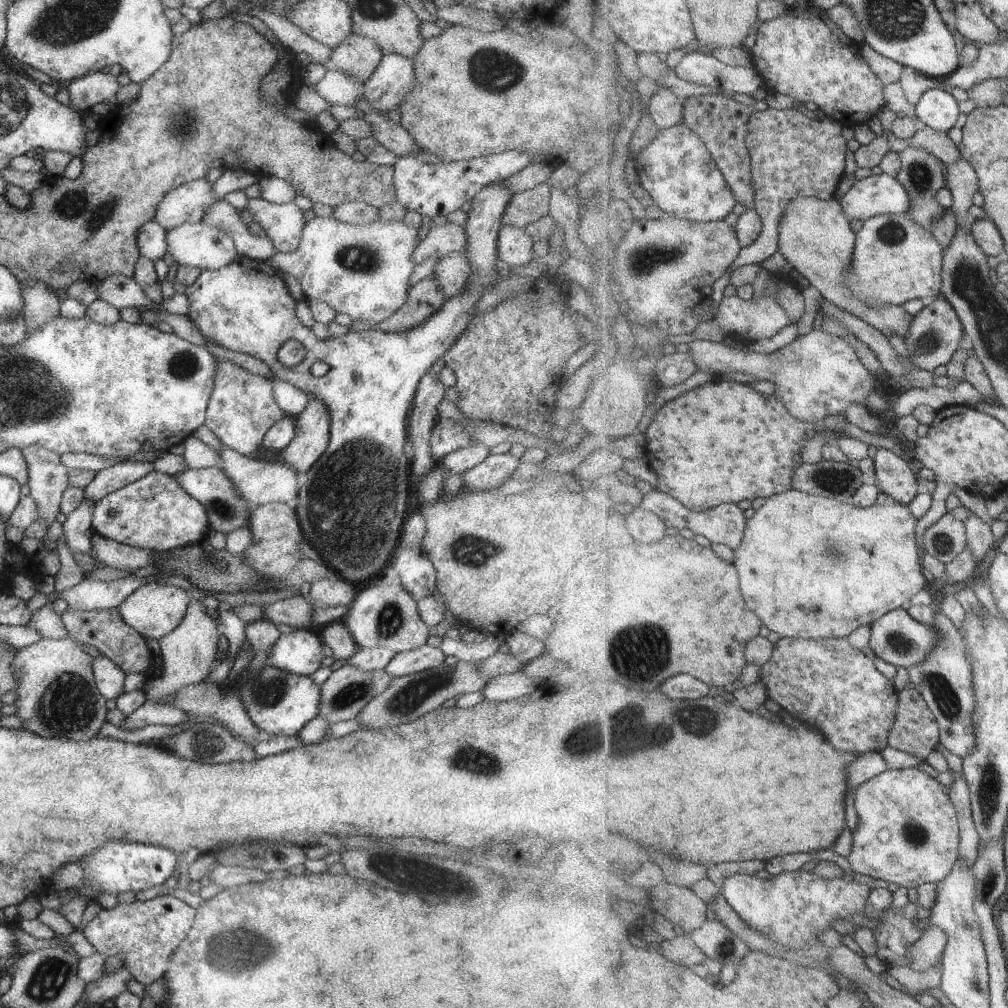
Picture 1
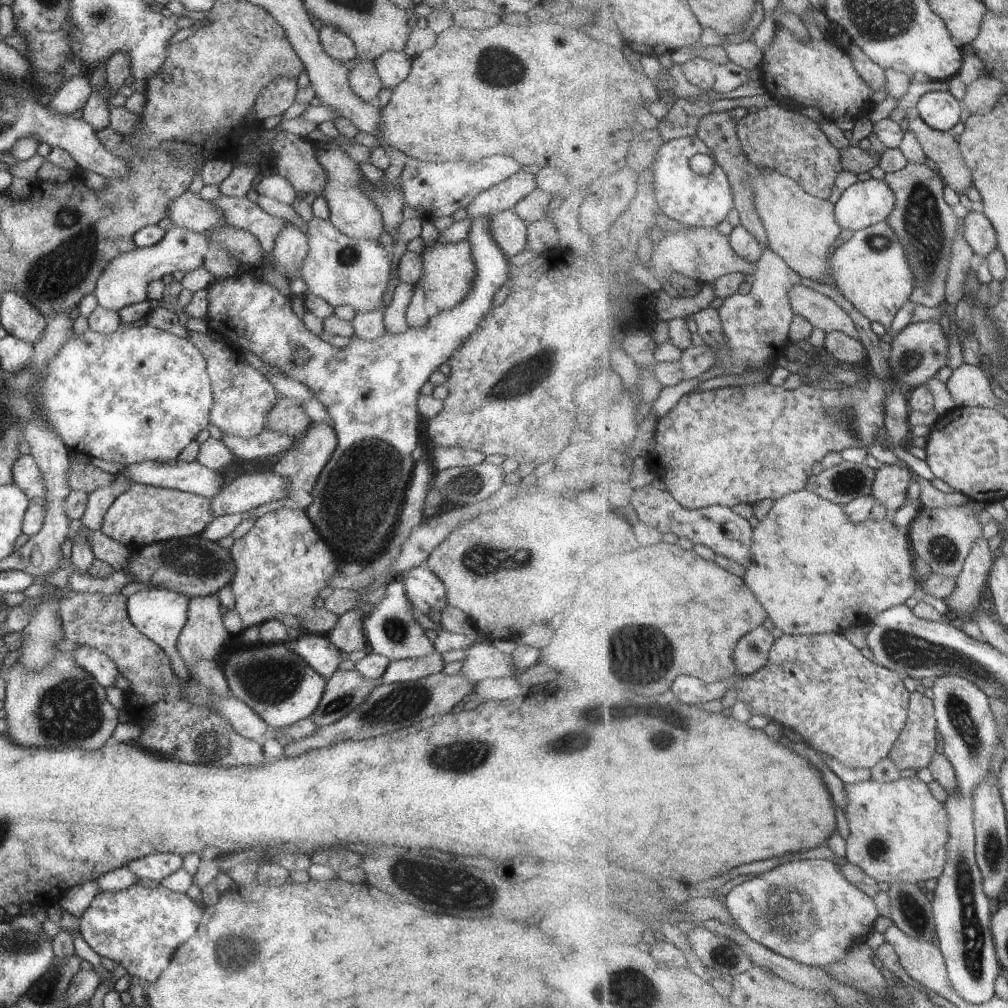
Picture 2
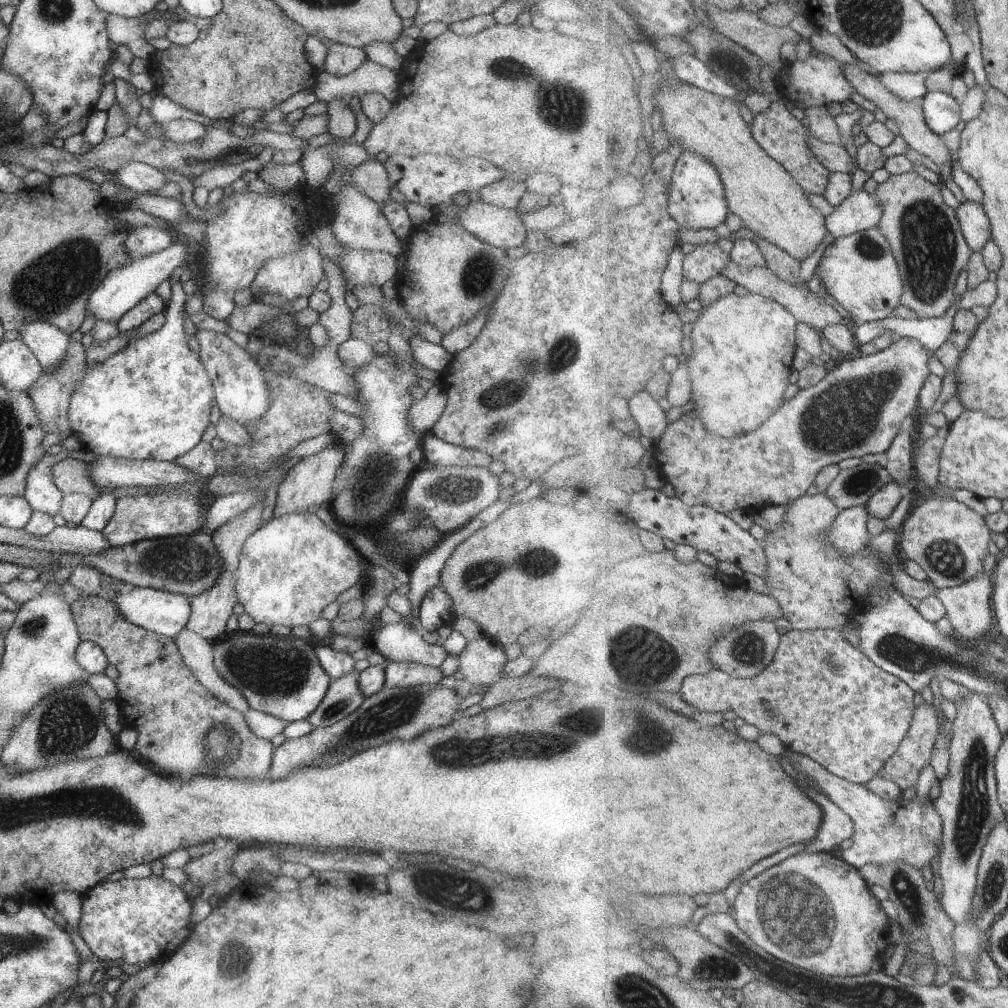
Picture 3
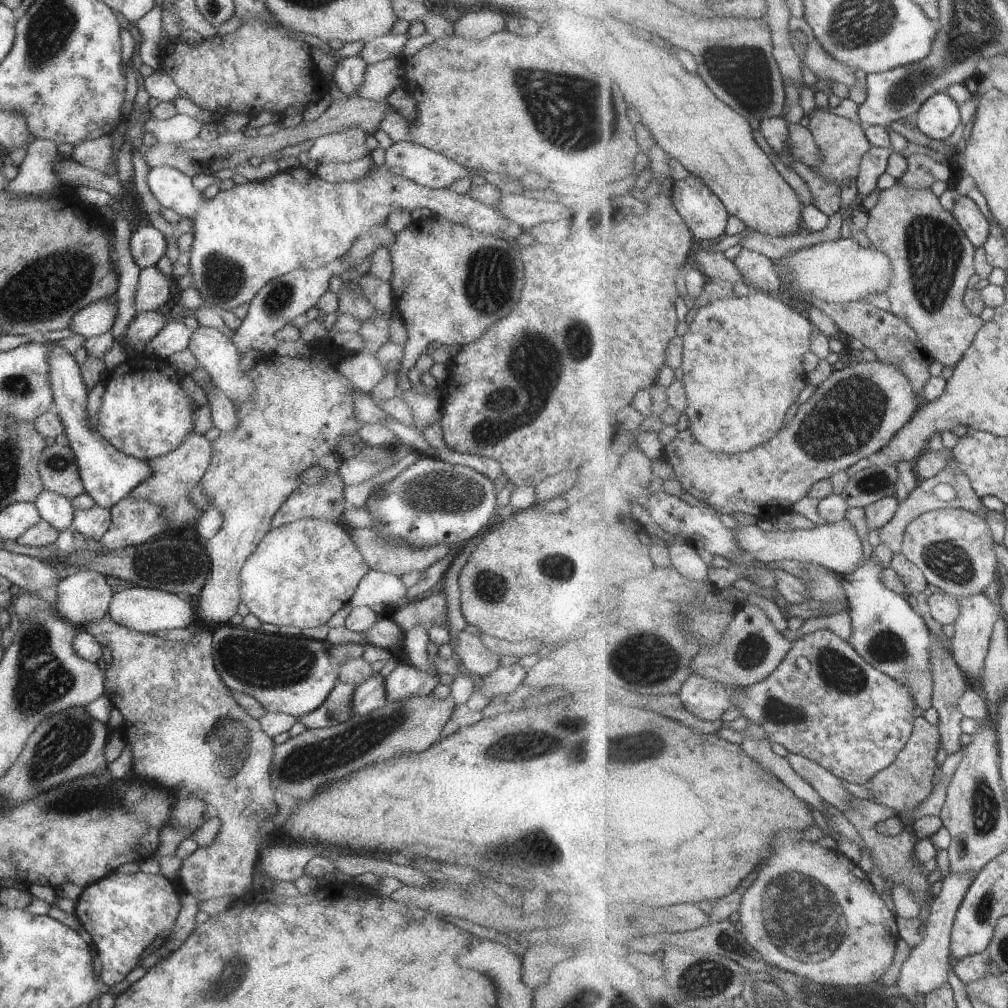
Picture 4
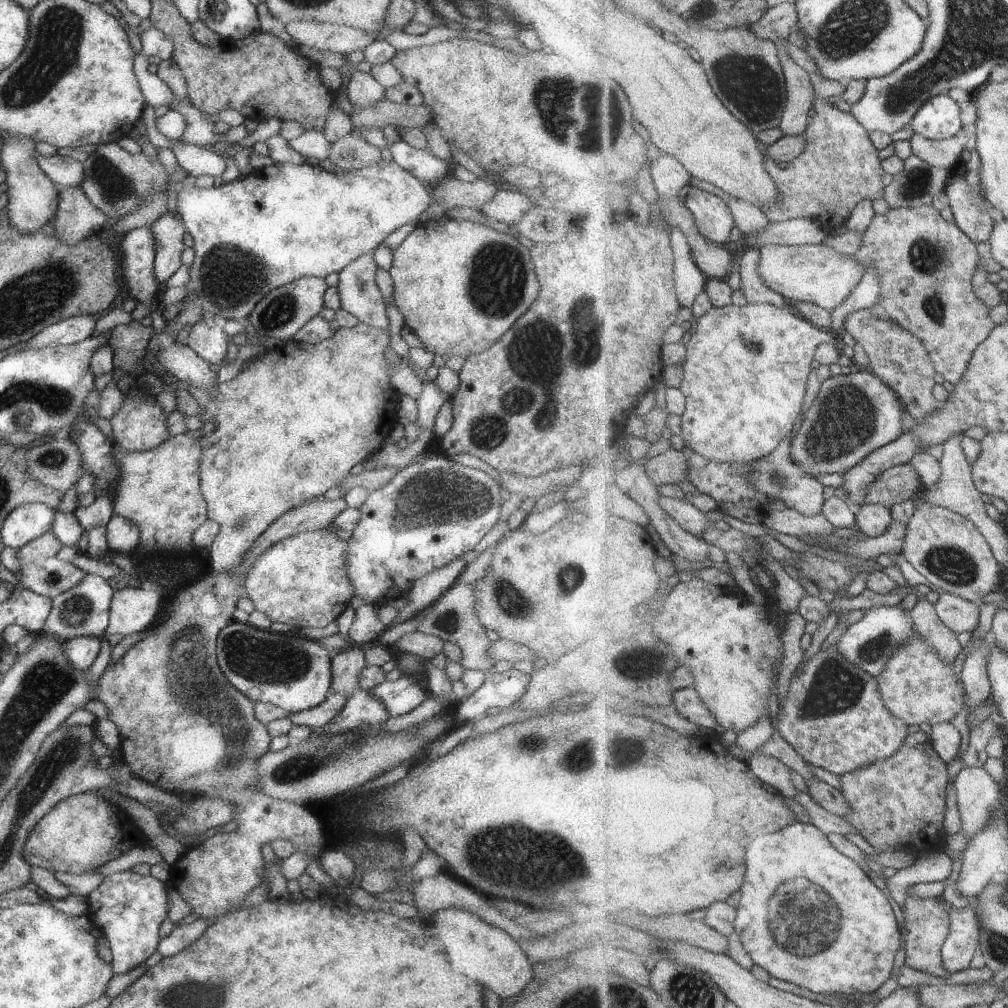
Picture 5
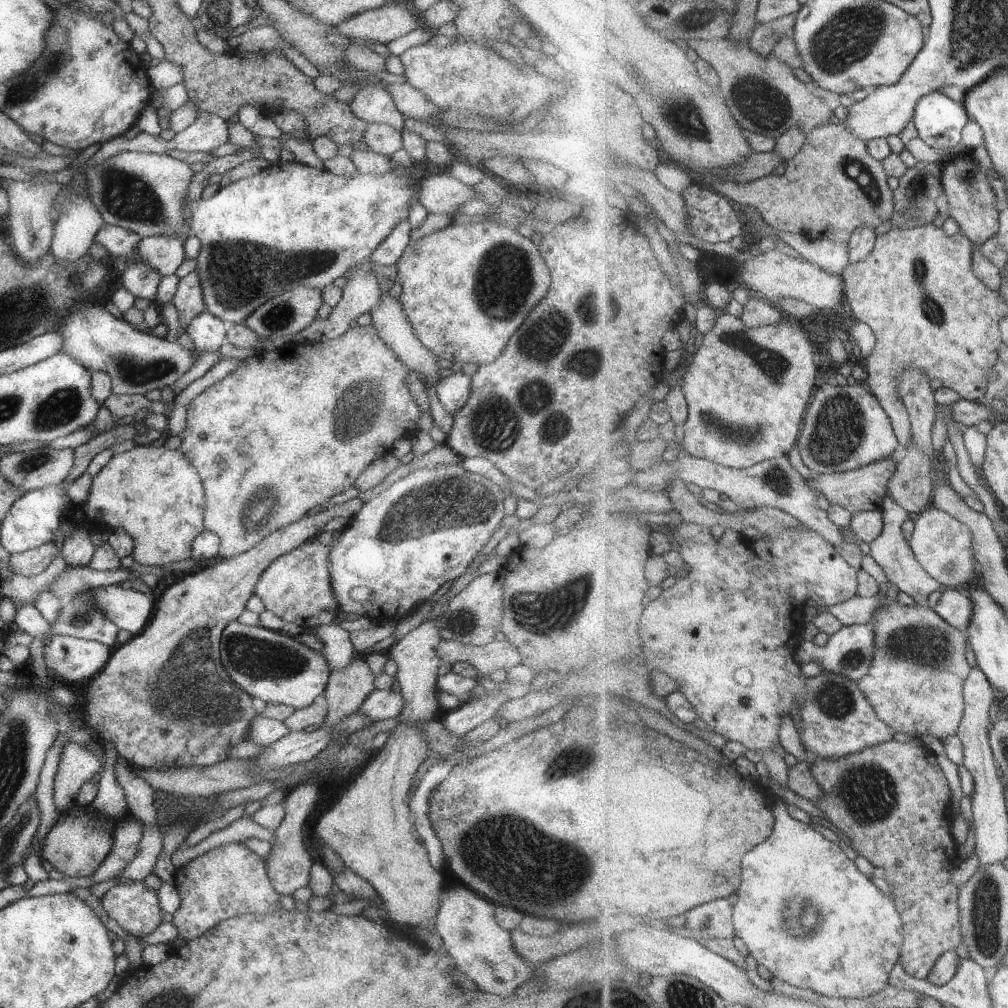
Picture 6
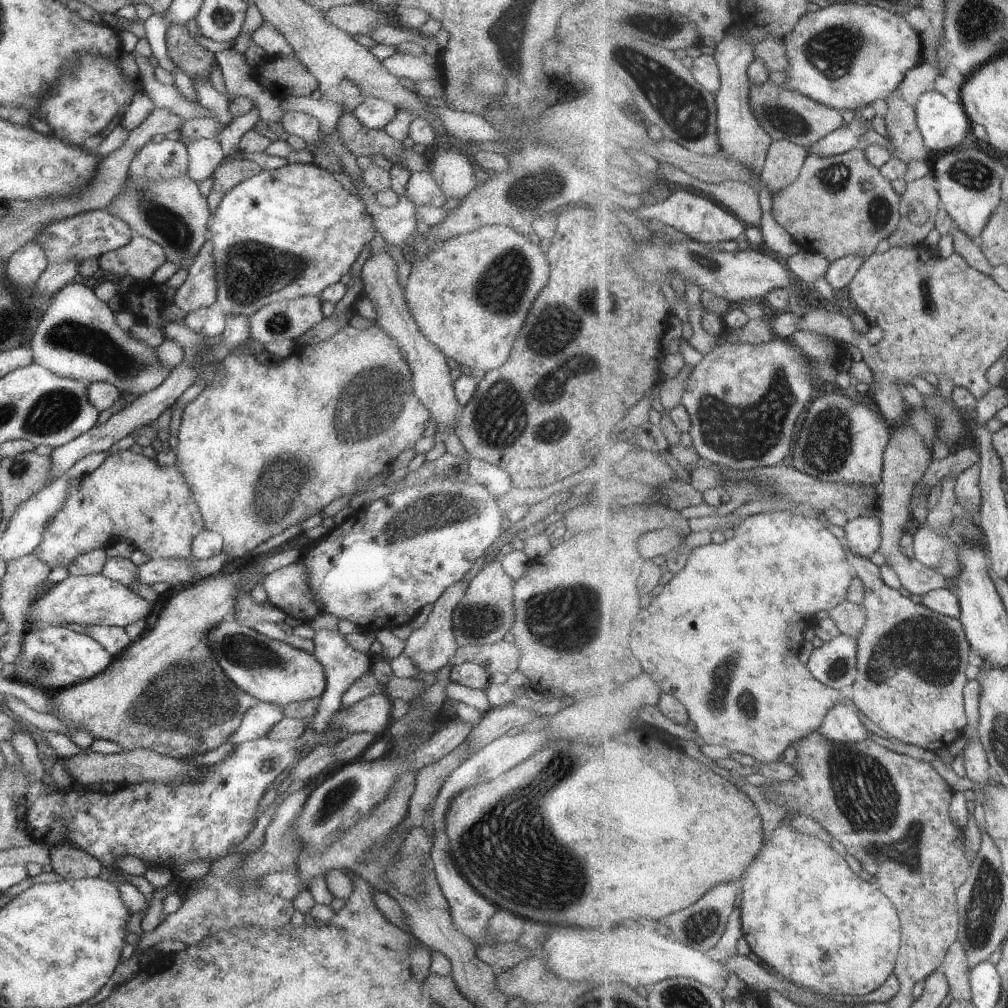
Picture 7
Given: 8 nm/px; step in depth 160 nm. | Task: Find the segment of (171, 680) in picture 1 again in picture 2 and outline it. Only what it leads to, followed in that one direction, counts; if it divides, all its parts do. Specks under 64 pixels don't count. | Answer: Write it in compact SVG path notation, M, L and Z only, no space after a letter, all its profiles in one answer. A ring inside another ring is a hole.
M217 592L200 597L190 597L188 600L186 621L176 638L177 652L179 652L179 656L187 670L190 670L192 664L201 657L207 660L216 660L218 657L219 648L228 636L228 632L225 631L221 622L219 605Z

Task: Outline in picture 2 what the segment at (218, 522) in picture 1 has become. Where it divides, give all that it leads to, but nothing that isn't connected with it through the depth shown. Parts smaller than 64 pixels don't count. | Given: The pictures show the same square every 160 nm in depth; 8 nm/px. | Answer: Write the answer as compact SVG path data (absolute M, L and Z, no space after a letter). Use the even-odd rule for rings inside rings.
M196 460L167 462L141 461L126 465L120 473L130 483L153 485L176 491L185 491L212 499L219 491L221 478Z

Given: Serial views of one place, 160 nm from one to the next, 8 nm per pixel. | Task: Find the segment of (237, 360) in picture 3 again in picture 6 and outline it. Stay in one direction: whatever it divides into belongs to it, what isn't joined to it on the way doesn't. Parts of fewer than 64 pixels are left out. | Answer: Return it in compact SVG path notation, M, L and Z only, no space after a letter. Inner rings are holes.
M204 311L189 320L186 333L194 350L204 353L217 351L224 344L226 330L227 324Z

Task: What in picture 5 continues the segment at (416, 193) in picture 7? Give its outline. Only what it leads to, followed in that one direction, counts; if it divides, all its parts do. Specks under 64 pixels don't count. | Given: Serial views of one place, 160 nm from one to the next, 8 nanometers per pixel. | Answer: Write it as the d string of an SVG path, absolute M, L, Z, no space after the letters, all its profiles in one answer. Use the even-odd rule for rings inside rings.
M451 175L439 180L429 189L433 202L430 202L430 206L419 214L418 220L423 224L444 217L445 212L453 206L479 210L485 202L492 200L497 192L493 184L487 183L483 178L465 183L456 180Z

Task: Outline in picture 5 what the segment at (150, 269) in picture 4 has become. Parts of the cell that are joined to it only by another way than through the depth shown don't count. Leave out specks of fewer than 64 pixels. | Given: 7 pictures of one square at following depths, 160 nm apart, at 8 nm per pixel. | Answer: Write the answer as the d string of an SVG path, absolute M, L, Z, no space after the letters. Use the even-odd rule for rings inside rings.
M167 211L149 225L149 230L155 242L153 280L158 287L181 265L179 260L184 246L181 240L186 231L179 215Z

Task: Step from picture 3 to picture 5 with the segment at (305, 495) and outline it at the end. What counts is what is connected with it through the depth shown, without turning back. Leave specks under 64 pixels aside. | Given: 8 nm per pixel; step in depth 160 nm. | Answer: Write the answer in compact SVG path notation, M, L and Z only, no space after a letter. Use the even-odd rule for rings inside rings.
M322 495L311 498L303 504L297 504L275 518L267 529L249 546L239 566L213 574L204 572L199 580L175 592L169 618L157 626L149 628L147 636L133 644L116 662L106 666L99 676L96 699L107 708L107 719L112 721L120 734L120 755L130 769L130 774L163 790L181 796L219 798L233 804L233 818L236 828L229 834L216 833L196 847L189 847L168 867L172 886L181 894L190 913L199 918L216 918L227 912L238 910L241 898L247 896L255 886L261 883L264 862L261 846L274 840L288 840L293 844L293 856L299 858L299 872L305 870L313 856L319 856L323 848L323 828L319 820L310 814L305 806L287 803L265 796L257 790L256 763L264 753L269 751L271 738L266 726L253 716L253 703L241 692L228 684L216 662L216 639L219 630L231 621L231 612L235 609L237 599L243 596L241 586L245 574L257 556L271 544L283 540L285 536L307 530L320 530L330 527L332 521L347 507L343 498L324 499Z

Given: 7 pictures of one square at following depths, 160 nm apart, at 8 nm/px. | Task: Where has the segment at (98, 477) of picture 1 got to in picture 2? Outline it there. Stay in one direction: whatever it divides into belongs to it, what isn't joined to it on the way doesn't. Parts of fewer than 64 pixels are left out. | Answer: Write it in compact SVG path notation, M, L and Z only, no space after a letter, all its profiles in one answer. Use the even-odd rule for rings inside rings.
M117 474L107 486L96 488L90 492L86 498L84 513L80 518L81 526L89 531L100 530L107 508L129 484L129 480L121 474Z

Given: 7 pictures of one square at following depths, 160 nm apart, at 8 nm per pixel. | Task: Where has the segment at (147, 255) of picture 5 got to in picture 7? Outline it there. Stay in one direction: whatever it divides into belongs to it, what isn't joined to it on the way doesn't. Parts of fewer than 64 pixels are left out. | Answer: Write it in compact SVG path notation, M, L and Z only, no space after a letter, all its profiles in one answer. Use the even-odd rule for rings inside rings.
M97 209L49 222L35 234L32 242L37 242L43 248L48 264L65 262L65 260L75 260L81 263L91 256L101 257L104 253L123 247L132 238L133 234L129 226L123 220L111 216L103 209Z

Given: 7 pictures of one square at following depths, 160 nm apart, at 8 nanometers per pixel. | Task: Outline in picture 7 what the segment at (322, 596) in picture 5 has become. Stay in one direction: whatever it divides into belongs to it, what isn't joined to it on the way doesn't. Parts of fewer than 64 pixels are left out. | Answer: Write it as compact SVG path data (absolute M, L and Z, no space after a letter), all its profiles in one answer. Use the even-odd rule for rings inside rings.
M300 561L269 572L261 585L267 594L266 604L279 608L287 617L308 623L315 614L322 613L307 584L307 570Z

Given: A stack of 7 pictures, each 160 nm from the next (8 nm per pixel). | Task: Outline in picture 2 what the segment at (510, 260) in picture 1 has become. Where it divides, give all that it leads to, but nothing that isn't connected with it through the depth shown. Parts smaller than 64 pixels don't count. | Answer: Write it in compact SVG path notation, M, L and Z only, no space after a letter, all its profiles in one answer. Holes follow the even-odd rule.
M511 209L489 216L489 220L491 238L507 258L525 248L526 224Z

